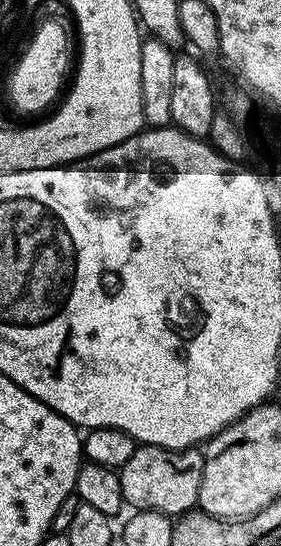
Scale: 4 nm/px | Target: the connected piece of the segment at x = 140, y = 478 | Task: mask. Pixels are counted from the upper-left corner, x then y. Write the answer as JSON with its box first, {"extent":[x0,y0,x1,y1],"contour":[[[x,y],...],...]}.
{"extent":[119,445,204,516],"contour":[[[137,445],[134,456],[119,467],[122,496],[136,510],[157,510],[169,516],[187,513],[199,503],[204,456],[199,449],[167,450],[161,446]]]}

